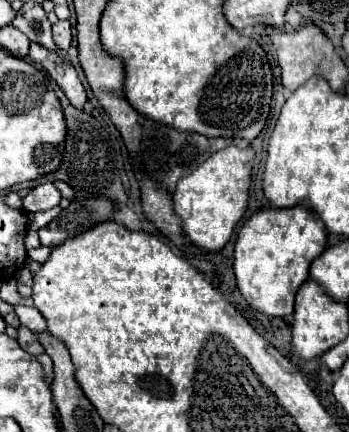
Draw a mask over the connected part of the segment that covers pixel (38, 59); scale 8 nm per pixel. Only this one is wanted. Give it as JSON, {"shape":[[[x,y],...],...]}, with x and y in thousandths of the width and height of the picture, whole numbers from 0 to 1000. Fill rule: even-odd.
{"shape":[[[86,100],[86,127],[80,132],[138,164],[138,174],[166,192],[166,201],[189,215],[189,225],[201,229],[201,238],[212,248],[223,248],[223,252],[241,248],[246,211],[241,211],[206,146],[195,146],[160,118],[138,118],[138,113],[115,109],[109,100]]]}

